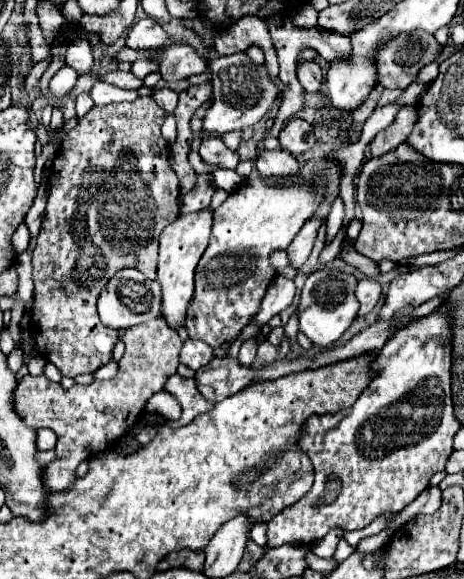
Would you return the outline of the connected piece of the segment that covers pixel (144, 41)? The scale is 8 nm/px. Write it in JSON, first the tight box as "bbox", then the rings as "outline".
{"bbox":[125,17,169,49],"outline":[[[151,17],[139,19],[127,31],[127,37],[125,37],[125,45],[129,49],[155,49],[155,47],[163,45],[165,41],[169,41],[169,39],[165,37],[163,27]]]}

